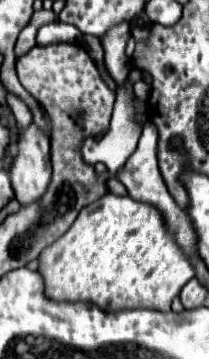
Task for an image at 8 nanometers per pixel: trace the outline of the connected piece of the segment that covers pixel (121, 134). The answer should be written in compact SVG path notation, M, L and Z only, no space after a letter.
M117 89L117 99L115 99L115 107L113 107L113 117L111 117L111 127L107 131L107 135L95 139L95 137L87 137L81 143L81 157L83 161L87 161L89 165L97 165L97 163L105 163L110 174L115 176L117 171L125 165L125 159L135 151L141 129L137 123L131 123L133 113L131 113L131 103L133 93L129 89Z

